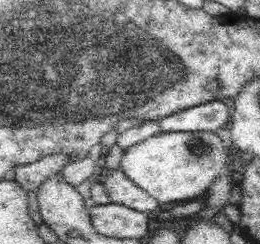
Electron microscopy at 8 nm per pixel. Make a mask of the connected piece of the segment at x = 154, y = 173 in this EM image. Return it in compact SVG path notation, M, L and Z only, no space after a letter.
M212 131L160 133L128 150L121 168L138 187L158 203L190 201L203 197L227 163L226 145Z

